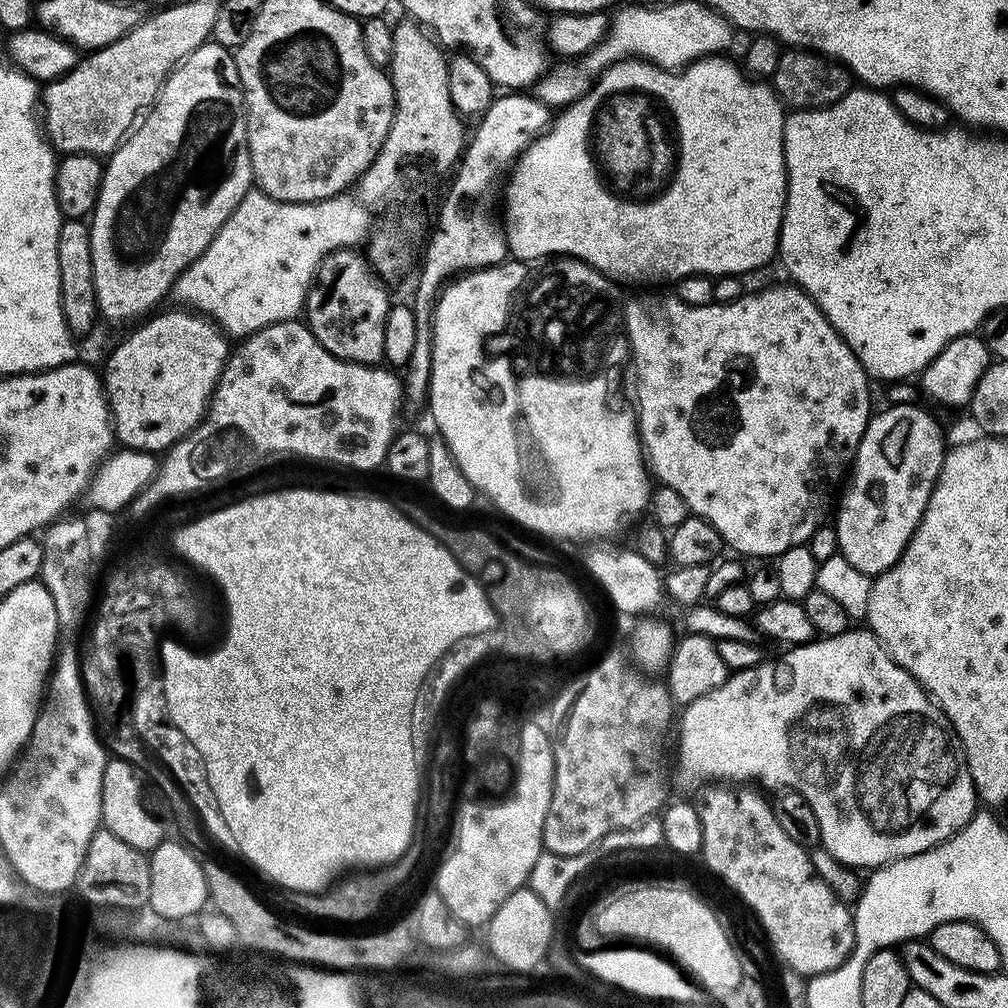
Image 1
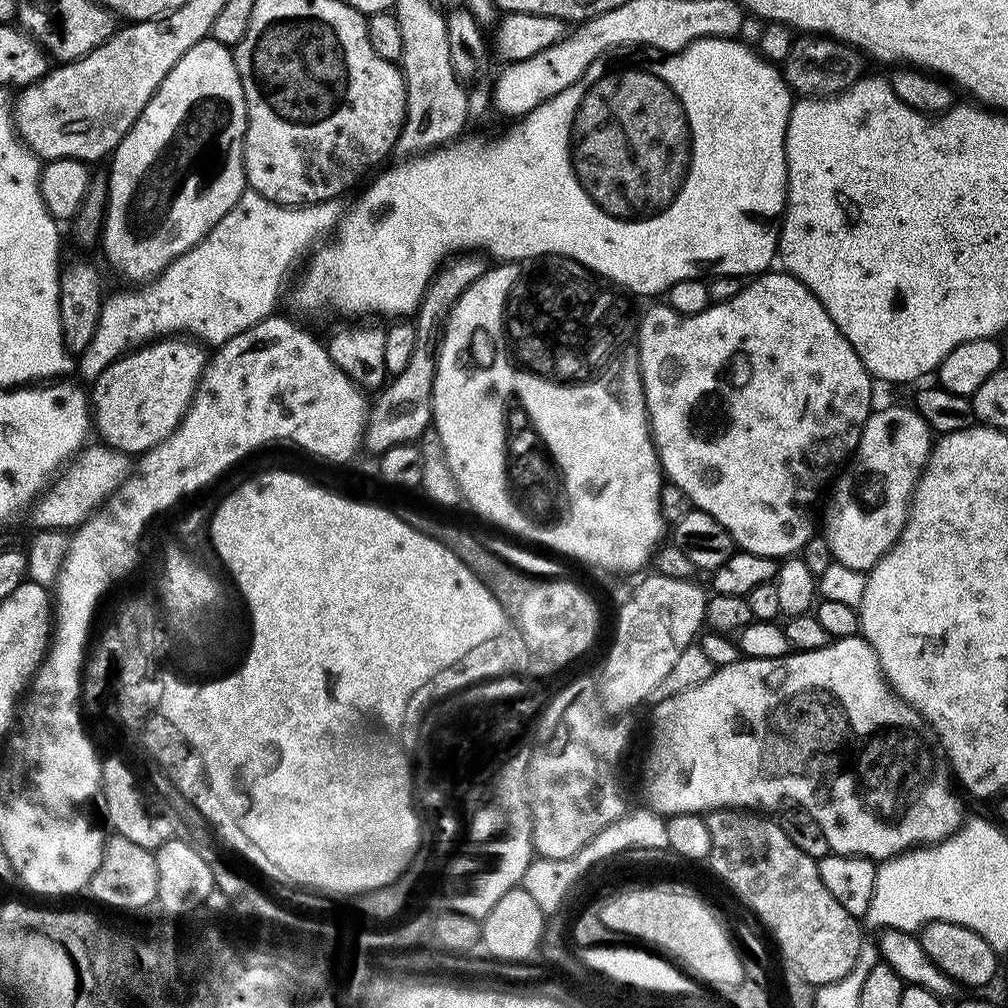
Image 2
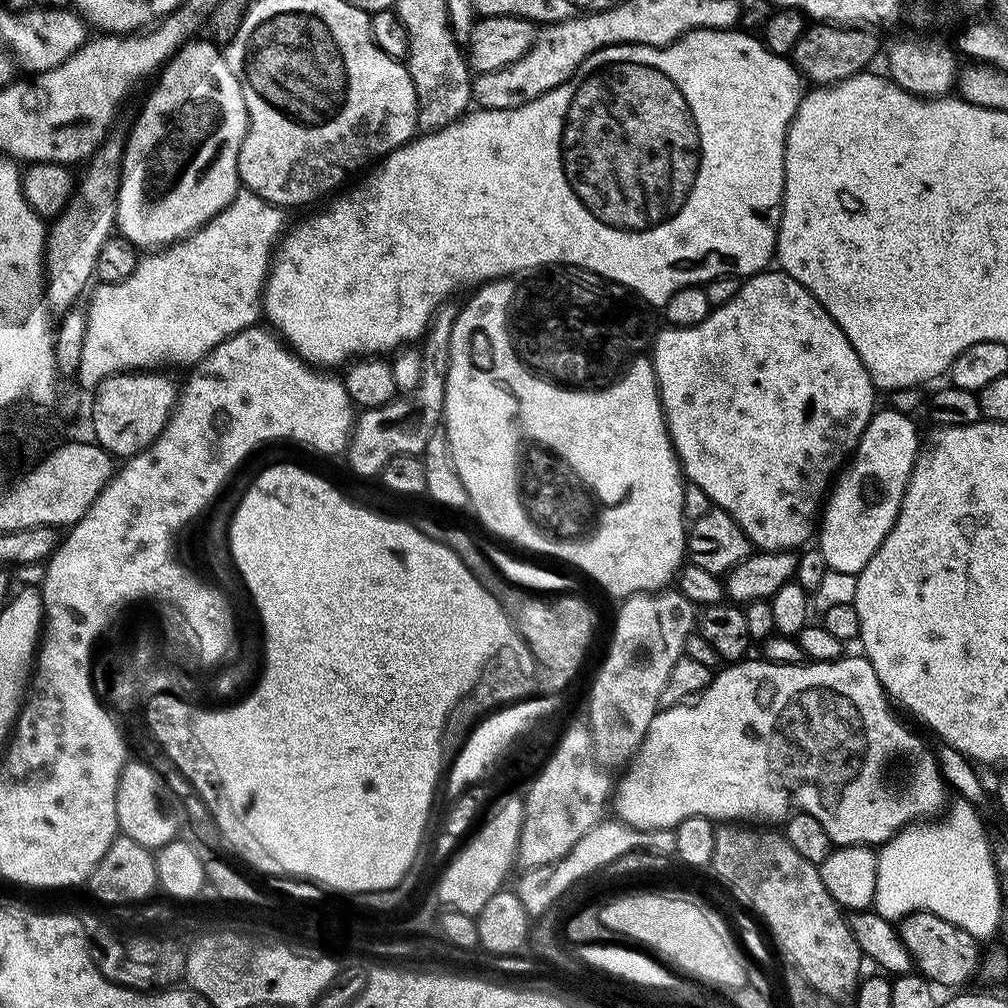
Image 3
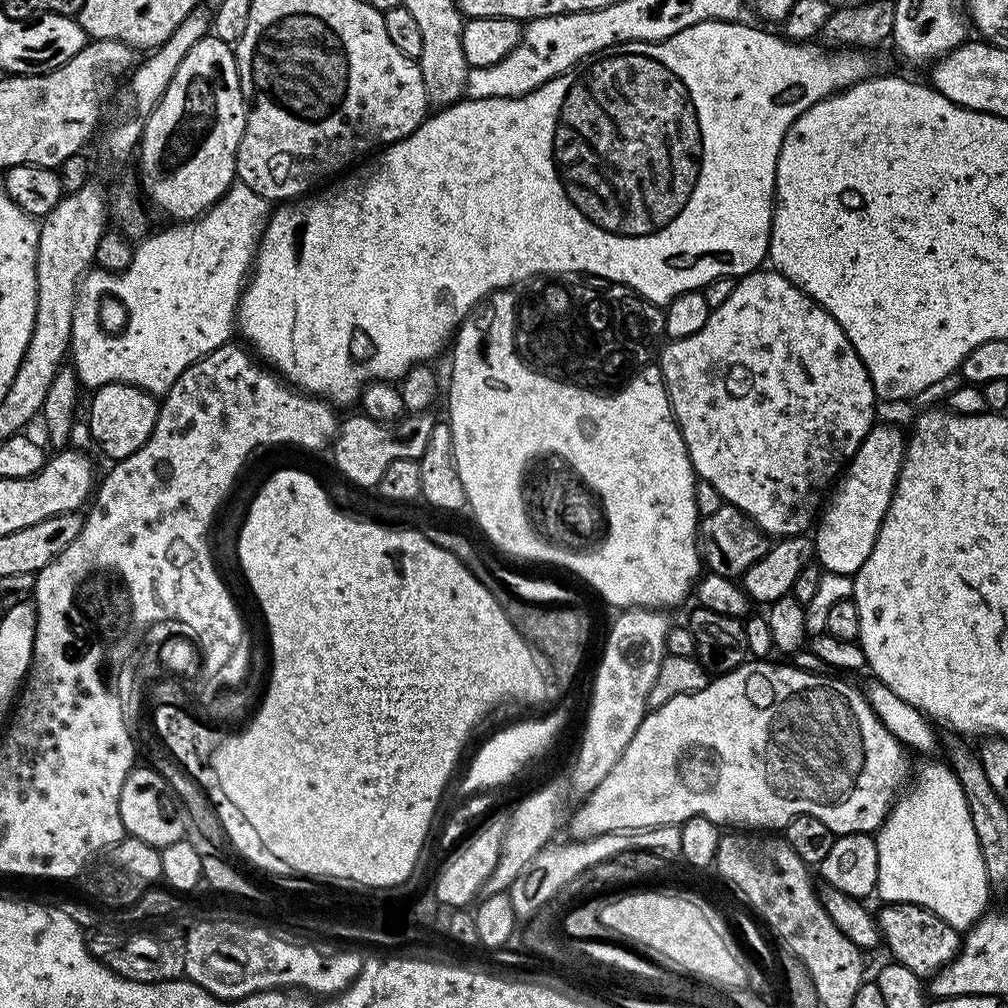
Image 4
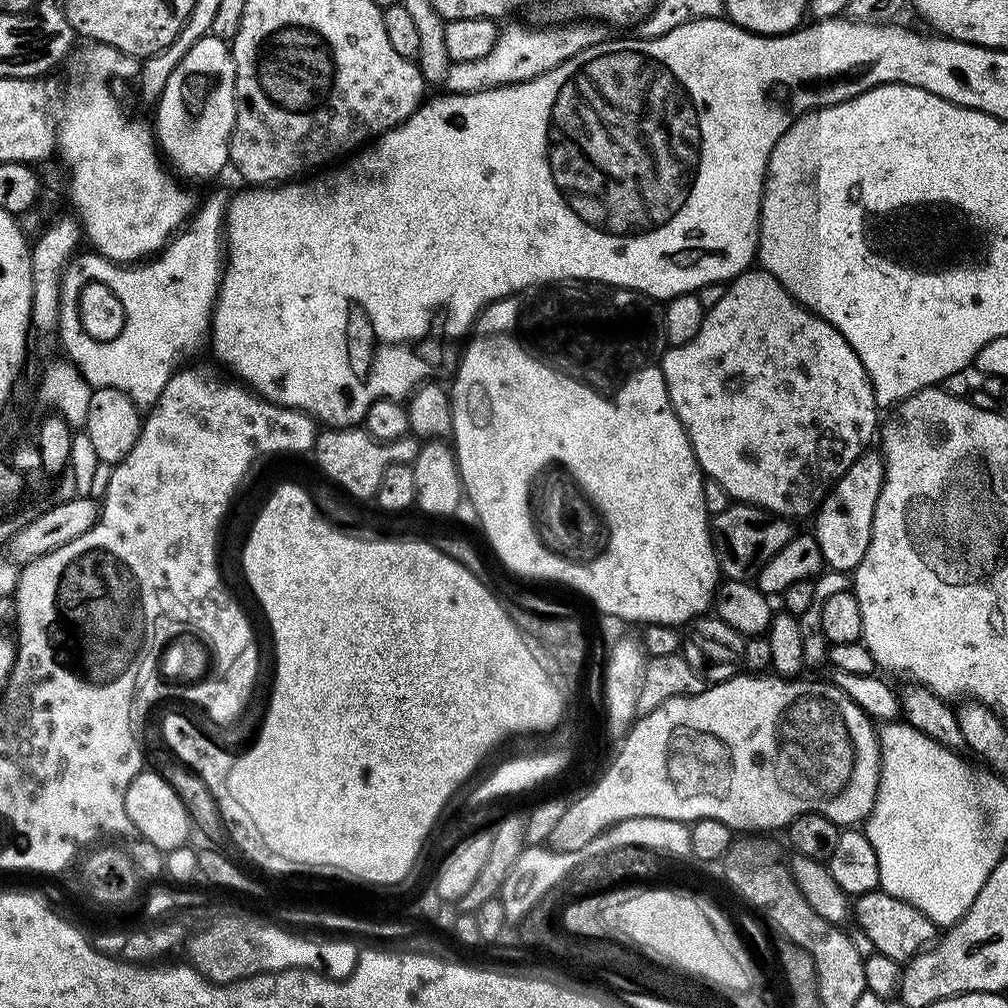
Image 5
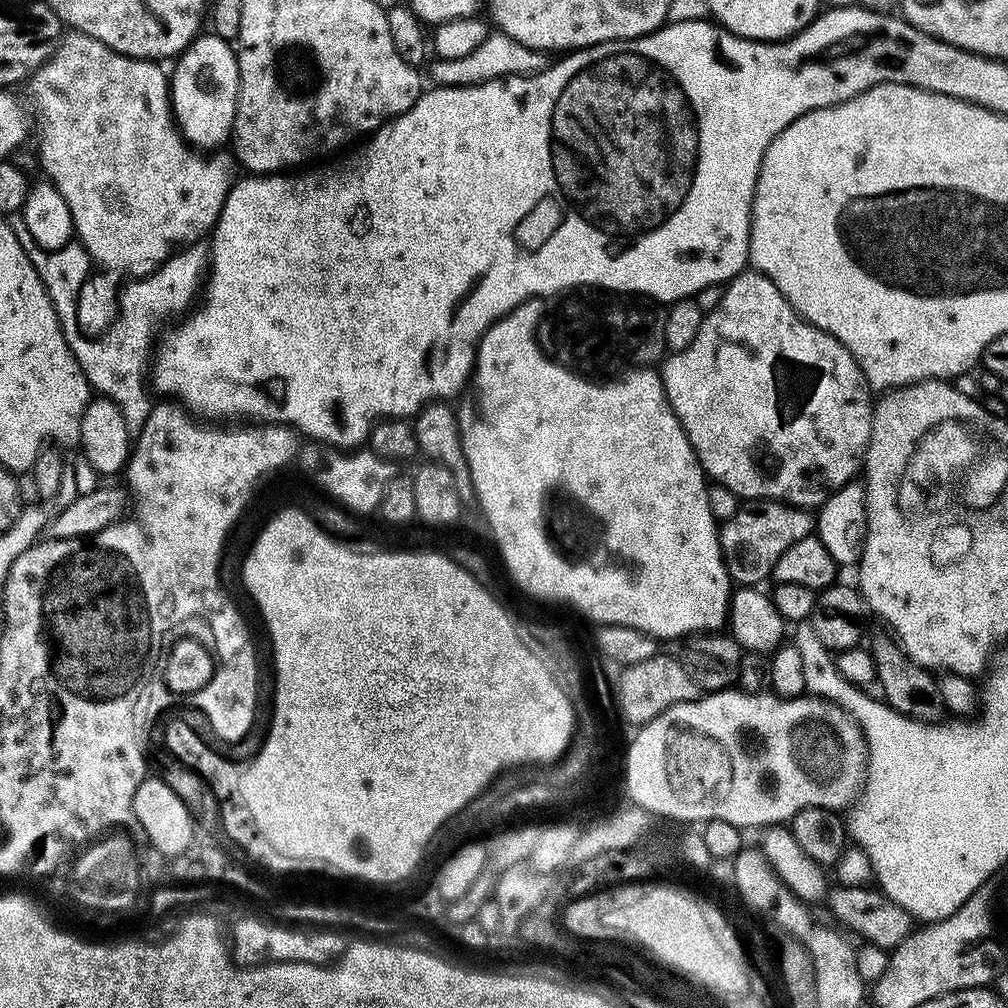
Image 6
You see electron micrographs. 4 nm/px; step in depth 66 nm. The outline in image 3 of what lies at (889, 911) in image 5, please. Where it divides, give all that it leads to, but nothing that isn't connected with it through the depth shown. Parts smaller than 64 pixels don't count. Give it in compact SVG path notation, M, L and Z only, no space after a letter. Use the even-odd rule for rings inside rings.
M912 912L903 917L898 926L899 935L912 958L915 969L931 983L942 986L960 986L979 971L982 951L976 937L961 927L954 926L932 912Z

